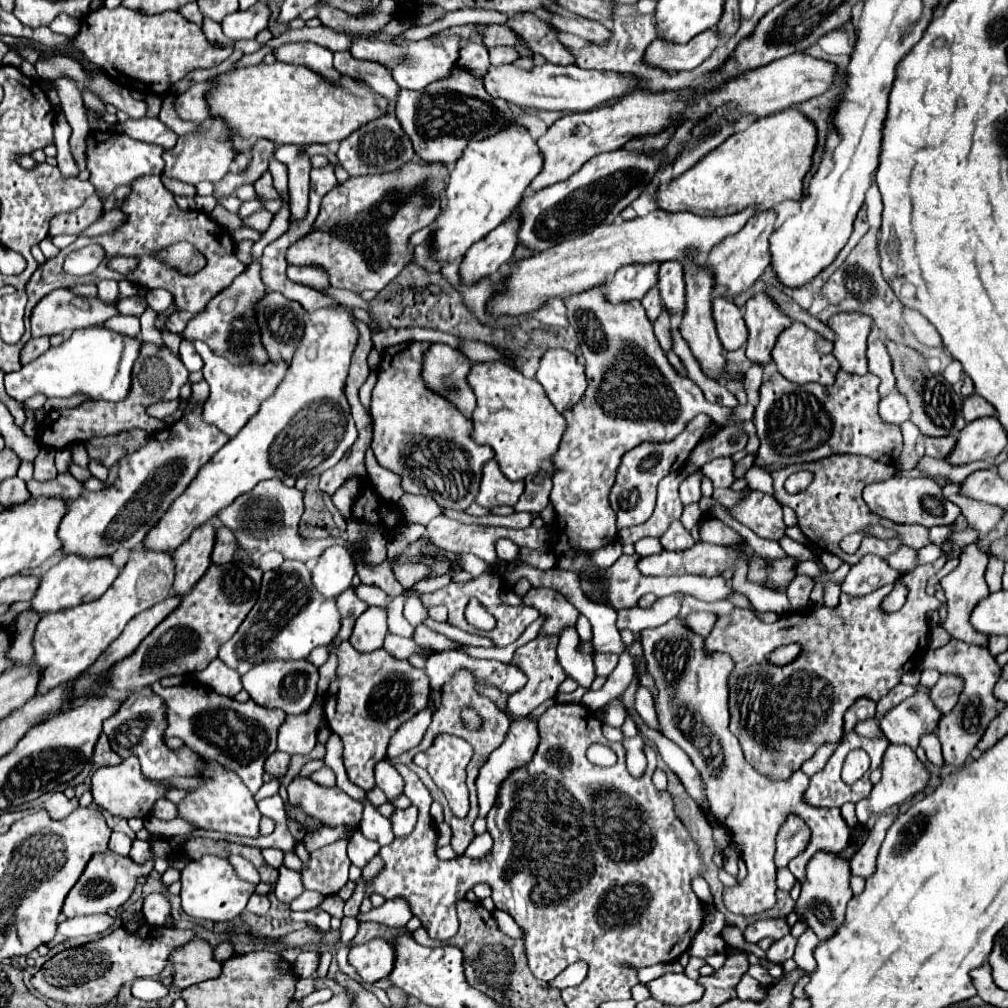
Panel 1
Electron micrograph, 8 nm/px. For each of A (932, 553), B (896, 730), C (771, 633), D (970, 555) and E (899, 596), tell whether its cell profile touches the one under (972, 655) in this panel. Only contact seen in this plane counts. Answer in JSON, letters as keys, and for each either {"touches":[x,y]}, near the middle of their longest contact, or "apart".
{"A":"apart","B":{"touches":[937,725]},"C":{"touches":[921,658]},"D":{"touches":[969,643]},"E":"apart"}

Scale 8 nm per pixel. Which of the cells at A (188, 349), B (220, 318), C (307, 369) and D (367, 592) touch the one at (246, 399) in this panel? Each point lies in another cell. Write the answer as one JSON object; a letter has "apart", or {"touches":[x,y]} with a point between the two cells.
{"A":{"touches":[198,354]},"B":{"touches":[225,356]},"C":{"touches":[262,403]},"D":"apart"}

